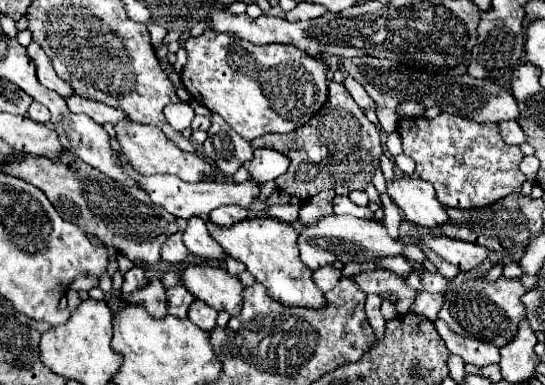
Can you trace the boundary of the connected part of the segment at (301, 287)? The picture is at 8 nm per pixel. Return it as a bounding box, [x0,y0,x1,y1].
[200,214,324,308]

